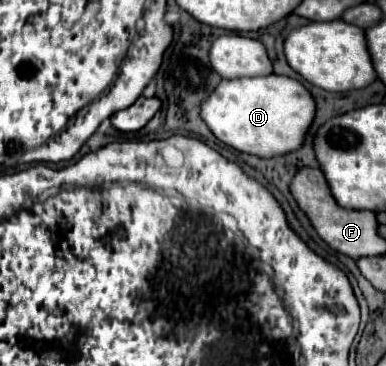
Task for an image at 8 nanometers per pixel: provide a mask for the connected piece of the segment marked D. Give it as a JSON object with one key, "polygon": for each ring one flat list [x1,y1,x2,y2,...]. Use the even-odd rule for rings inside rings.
{"polygon":[[268,75,268,77,244,77,228,81,224,79,218,89,204,101,202,107,202,119,210,127,210,131,224,141,226,145,250,153,256,157,276,157,294,153,304,145,304,137,316,117,316,101,312,93,296,79,282,77,282,75]]}

